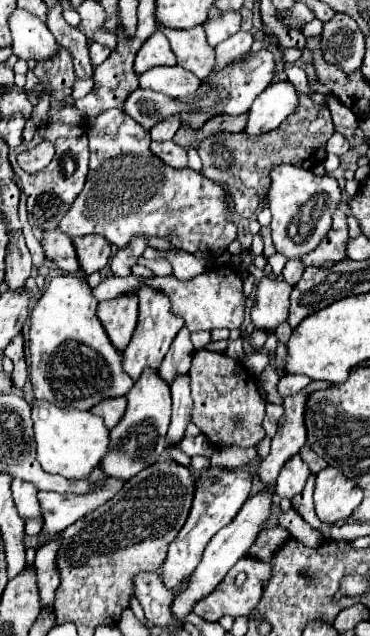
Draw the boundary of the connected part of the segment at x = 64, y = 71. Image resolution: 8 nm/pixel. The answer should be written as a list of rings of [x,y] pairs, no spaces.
[[[60,47],[56,59],[36,65],[36,73],[40,73],[38,75],[40,79],[46,79],[50,83],[50,89],[52,89],[50,107],[52,109],[66,107],[66,99],[72,95],[72,85],[76,81],[70,53]]]

